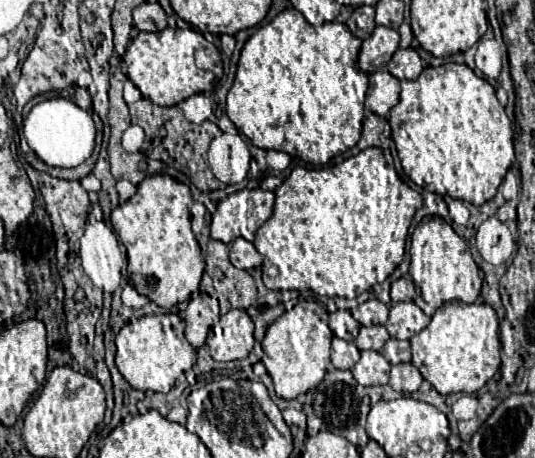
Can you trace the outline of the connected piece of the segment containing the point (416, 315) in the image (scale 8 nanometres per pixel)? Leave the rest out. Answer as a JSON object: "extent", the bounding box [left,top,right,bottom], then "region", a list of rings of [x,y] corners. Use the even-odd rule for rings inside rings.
{"extent":[386,301,430,339],"region":[[[404,301],[404,303],[394,303],[390,307],[386,329],[394,339],[412,339],[428,323],[430,323],[430,317],[426,317],[416,303]]]}

